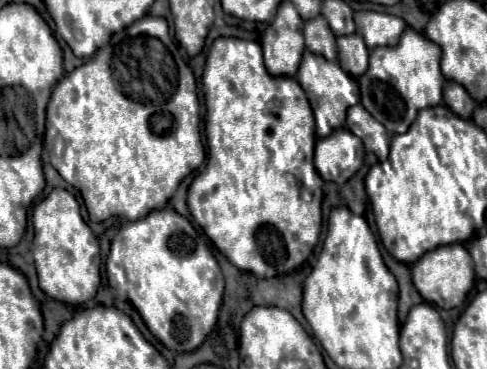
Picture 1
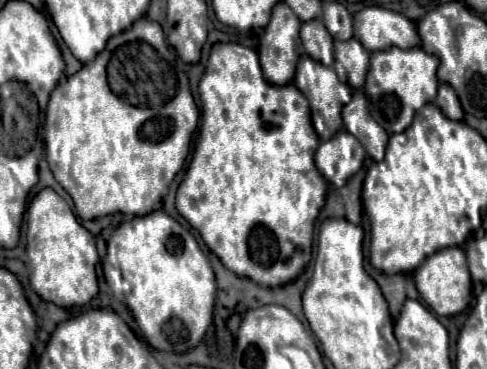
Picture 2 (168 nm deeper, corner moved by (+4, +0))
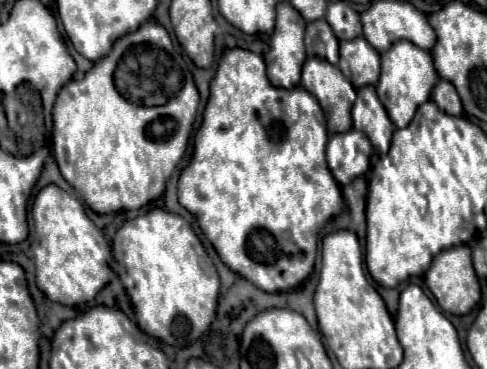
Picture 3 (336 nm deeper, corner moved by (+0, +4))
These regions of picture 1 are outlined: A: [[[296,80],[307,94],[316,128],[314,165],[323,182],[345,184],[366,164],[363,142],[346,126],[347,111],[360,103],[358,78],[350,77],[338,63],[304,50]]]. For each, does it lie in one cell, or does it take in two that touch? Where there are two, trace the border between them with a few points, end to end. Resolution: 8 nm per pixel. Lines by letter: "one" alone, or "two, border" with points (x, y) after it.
A: two, border (344, 127), (335, 128), (326, 136), (317, 139)

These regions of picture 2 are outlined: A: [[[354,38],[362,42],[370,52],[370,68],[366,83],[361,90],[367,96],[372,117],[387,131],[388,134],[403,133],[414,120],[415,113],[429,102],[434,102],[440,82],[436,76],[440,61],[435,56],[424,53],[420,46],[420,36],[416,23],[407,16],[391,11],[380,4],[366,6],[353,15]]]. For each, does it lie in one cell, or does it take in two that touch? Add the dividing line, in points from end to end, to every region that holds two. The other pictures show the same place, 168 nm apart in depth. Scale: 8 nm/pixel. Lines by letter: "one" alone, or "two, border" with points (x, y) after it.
A: two, border (419, 46), (412, 46), (406, 49), (391, 46), (387, 49), (370, 52)

